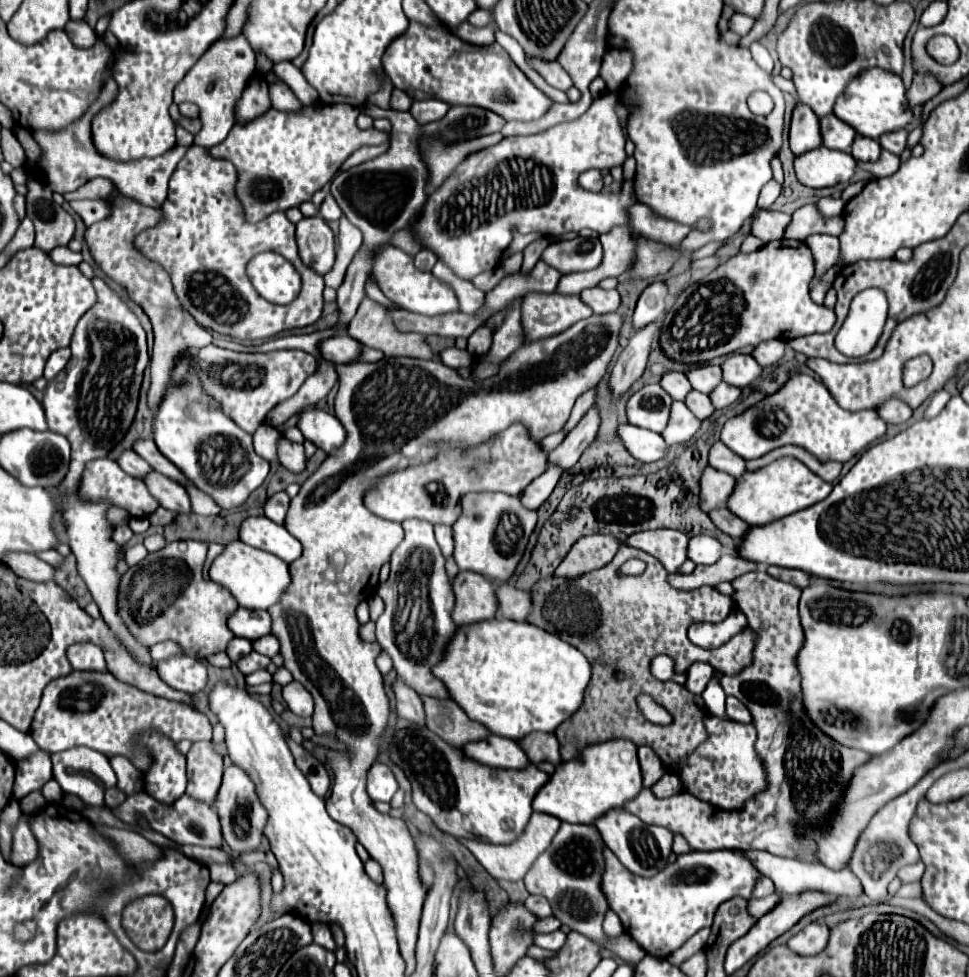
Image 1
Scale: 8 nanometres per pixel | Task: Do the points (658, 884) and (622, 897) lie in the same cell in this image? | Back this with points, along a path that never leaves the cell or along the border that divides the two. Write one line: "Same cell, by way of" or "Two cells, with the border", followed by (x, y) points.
Same cell, by way of (634, 896)

